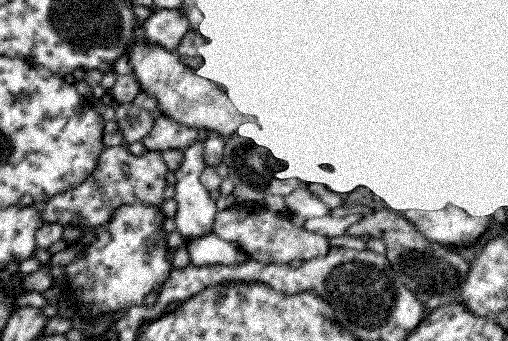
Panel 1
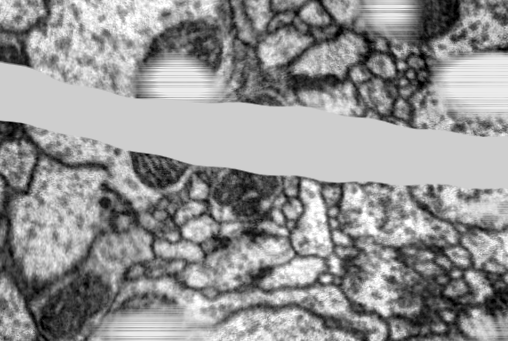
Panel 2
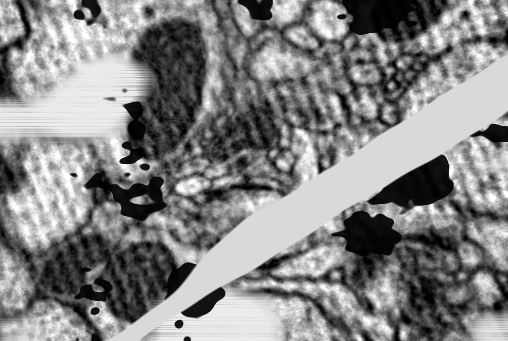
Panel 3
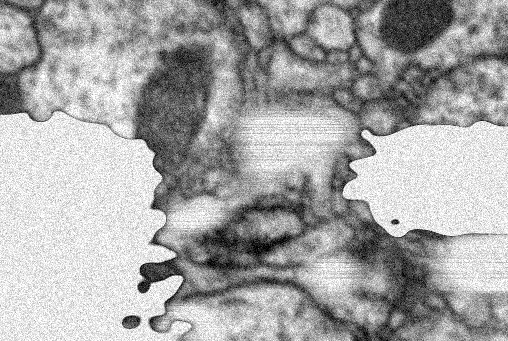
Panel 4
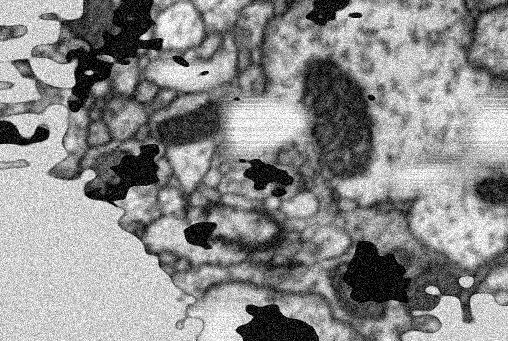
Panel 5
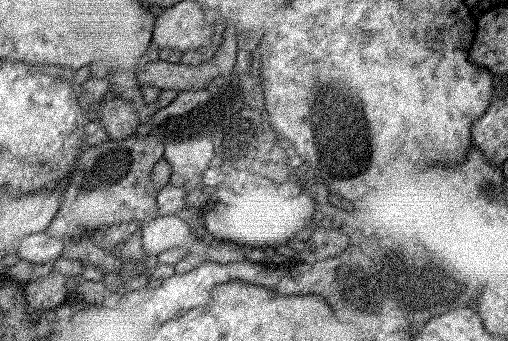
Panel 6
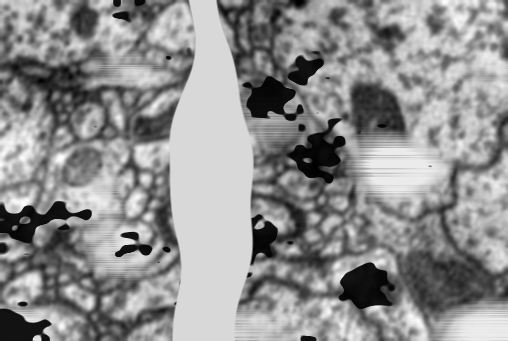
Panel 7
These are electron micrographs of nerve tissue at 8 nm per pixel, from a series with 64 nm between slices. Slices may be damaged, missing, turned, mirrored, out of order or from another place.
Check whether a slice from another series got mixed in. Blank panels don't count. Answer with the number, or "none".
none

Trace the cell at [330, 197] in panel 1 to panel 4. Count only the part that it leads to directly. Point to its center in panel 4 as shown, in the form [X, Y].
[206, 182]

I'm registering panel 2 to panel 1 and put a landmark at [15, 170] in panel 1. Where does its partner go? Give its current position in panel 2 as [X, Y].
[488, 197]

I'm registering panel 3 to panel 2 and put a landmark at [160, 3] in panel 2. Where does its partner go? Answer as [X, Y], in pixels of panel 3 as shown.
[142, 0]

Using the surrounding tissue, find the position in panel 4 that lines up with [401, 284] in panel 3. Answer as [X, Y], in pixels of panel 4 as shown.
[393, 272]

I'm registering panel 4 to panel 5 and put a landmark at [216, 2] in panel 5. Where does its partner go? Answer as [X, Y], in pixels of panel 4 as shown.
[291, 2]

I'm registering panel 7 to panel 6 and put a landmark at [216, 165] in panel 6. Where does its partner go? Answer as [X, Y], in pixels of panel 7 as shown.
[263, 161]

